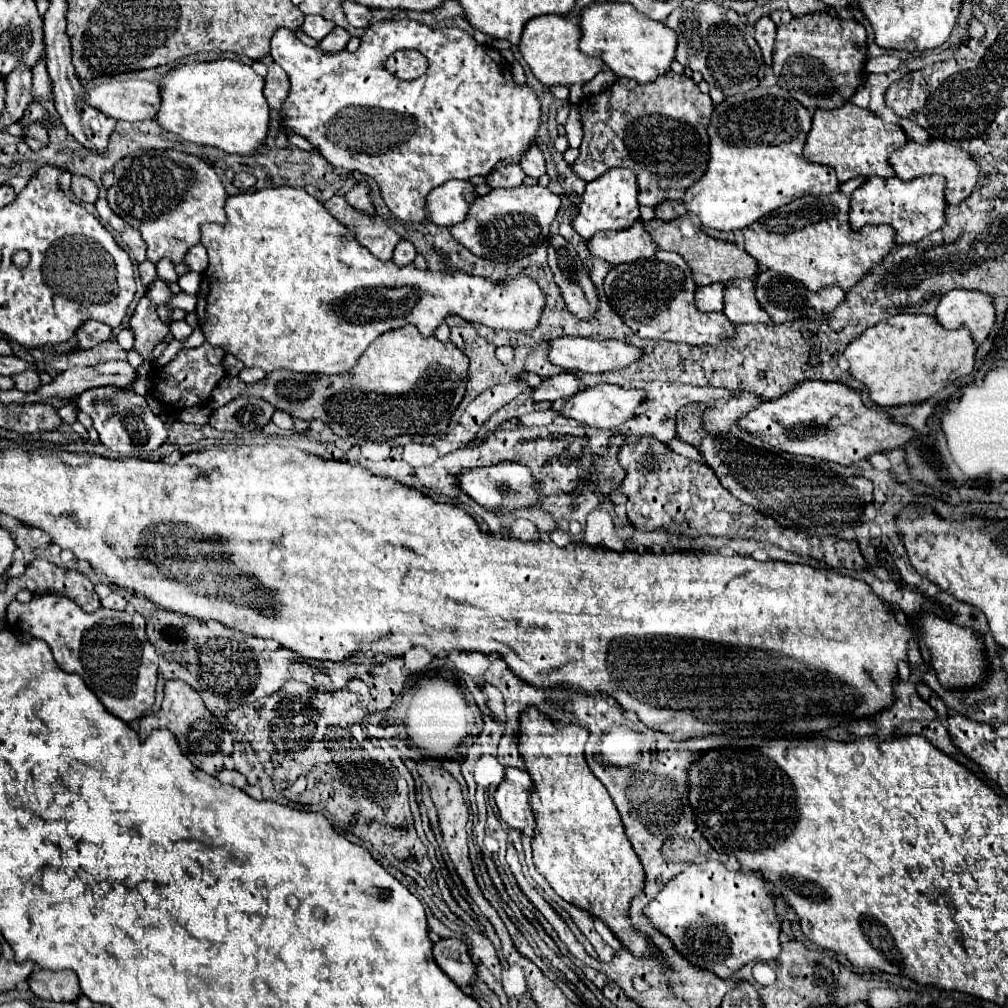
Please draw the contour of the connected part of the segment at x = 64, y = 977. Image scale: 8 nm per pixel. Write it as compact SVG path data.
M40 969L32 973L32 977L28 979L28 985L30 985L30 991L40 999L56 1001L56 1003L74 1003L82 993L74 971L50 973Z

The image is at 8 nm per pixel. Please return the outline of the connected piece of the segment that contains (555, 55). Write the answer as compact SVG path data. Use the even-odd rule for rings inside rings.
M542 15L542 17L534 17L532 21L526 23L526 27L522 31L520 53L522 53L524 61L530 65L536 79L540 79L546 87L586 83L604 69L604 61L582 53L578 49L578 41L580 41L580 27L576 23L572 23L568 17Z

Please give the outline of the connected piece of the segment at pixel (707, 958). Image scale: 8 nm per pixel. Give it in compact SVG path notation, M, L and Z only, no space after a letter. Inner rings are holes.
M706 861L706 863L692 863L688 865L680 875L676 875L674 879L670 879L664 889L654 897L654 901L650 901L650 905L646 905L646 911L644 911L644 917L654 925L654 929L658 929L662 935L666 935L672 943L674 943L674 949L686 957L686 961L690 961L694 967L698 969L704 969L704 971L710 971L714 973L716 977L720 979L728 979L732 977L734 973L738 973L746 963L750 961L772 961L778 957L780 953L780 943L778 943L778 935L780 935L780 921L774 913L774 899L772 895L766 891L766 881L762 879L760 873L744 873L744 871L728 871L722 863L718 861Z

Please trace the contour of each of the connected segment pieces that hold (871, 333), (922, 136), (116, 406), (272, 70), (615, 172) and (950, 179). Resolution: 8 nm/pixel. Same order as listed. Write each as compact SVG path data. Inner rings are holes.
M894 315L886 321L880 321L878 325L866 329L860 337L856 337L844 351L844 357L850 363L850 373L862 381L868 391L870 399L880 405L904 405L904 403L922 403L930 399L934 393L946 387L946 383L970 375L974 369L974 357L976 357L976 345L974 337L968 329L948 331L944 329L934 315Z
M900 121L900 127L904 129L904 133L906 133L908 139L914 139L918 143L930 143L930 139L932 139L920 125L916 125L912 121Z
M94 387L78 395L76 405L82 413L88 413L92 417L94 429L98 431L100 443L104 443L110 451L116 451L120 455L148 455L156 451L162 441L168 437L168 427L164 421L152 413L150 405L146 403L144 395L138 395L134 391L122 389L122 387Z
M272 63L268 67L268 75L266 75L266 87L264 87L264 97L270 105L270 109L274 111L282 111L282 105L286 101L286 95L288 95L288 89L290 89L290 83L288 83L288 75L286 71L282 71L280 65Z
M610 169L596 181L586 185L586 191L582 195L580 211L572 221L572 227L576 233L580 233L584 239L590 239L594 233L604 229L626 229L634 225L640 217L640 205L638 205L638 181L634 177L634 171L630 169Z
M932 139L930 145L918 145L914 141L908 141L902 149L894 151L890 155L890 165L894 167L896 175L902 181L910 181L914 177L932 175L932 173L942 175L946 179L946 203L948 205L958 205L960 201L964 201L972 193L972 189L978 181L978 175L980 175L980 165L970 153L954 149L952 145L948 145L940 139Z

